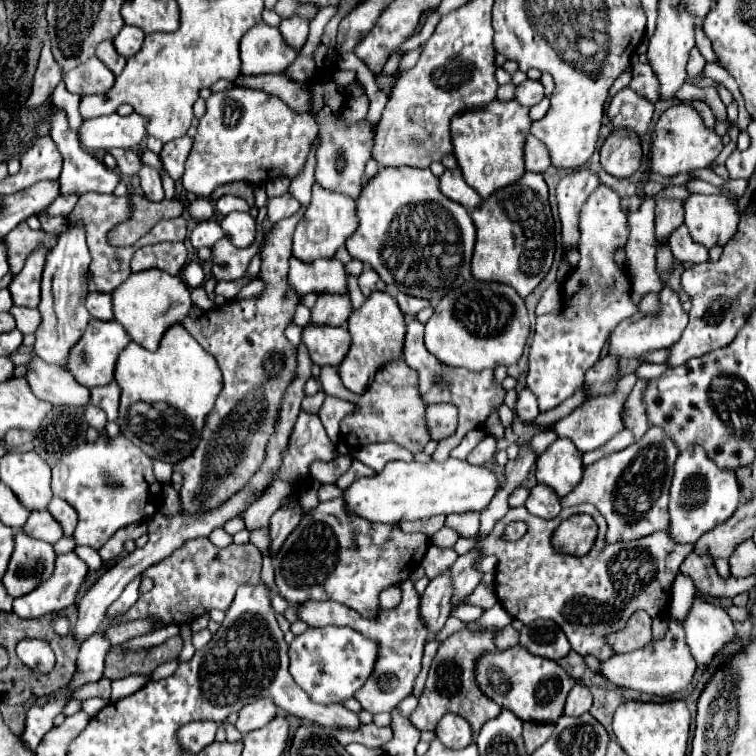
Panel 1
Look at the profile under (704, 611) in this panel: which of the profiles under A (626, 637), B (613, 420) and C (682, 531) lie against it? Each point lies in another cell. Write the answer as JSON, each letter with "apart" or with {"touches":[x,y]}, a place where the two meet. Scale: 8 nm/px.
{"A":"apart","B":"apart","C":"apart"}

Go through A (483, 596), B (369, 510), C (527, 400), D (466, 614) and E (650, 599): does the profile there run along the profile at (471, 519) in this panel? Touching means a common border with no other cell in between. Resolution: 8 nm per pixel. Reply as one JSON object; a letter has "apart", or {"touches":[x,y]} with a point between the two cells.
{"A":"apart","B":{"touches":[462,512]},"C":"apart","D":"apart","E":{"touches":[469,536]}}

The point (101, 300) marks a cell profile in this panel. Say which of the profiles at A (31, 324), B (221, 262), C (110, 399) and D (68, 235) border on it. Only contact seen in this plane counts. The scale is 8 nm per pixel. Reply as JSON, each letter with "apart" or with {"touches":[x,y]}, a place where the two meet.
{"A":"apart","B":"apart","C":"apart","D":{"touches":[86,307]}}

